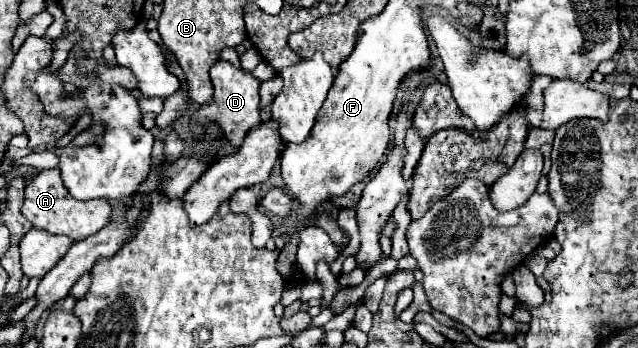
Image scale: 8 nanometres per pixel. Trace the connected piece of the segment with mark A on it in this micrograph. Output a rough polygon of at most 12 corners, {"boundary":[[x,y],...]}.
{"boundary":[[59,169],[25,187],[35,229],[73,241],[111,221],[105,199],[73,199]]}

